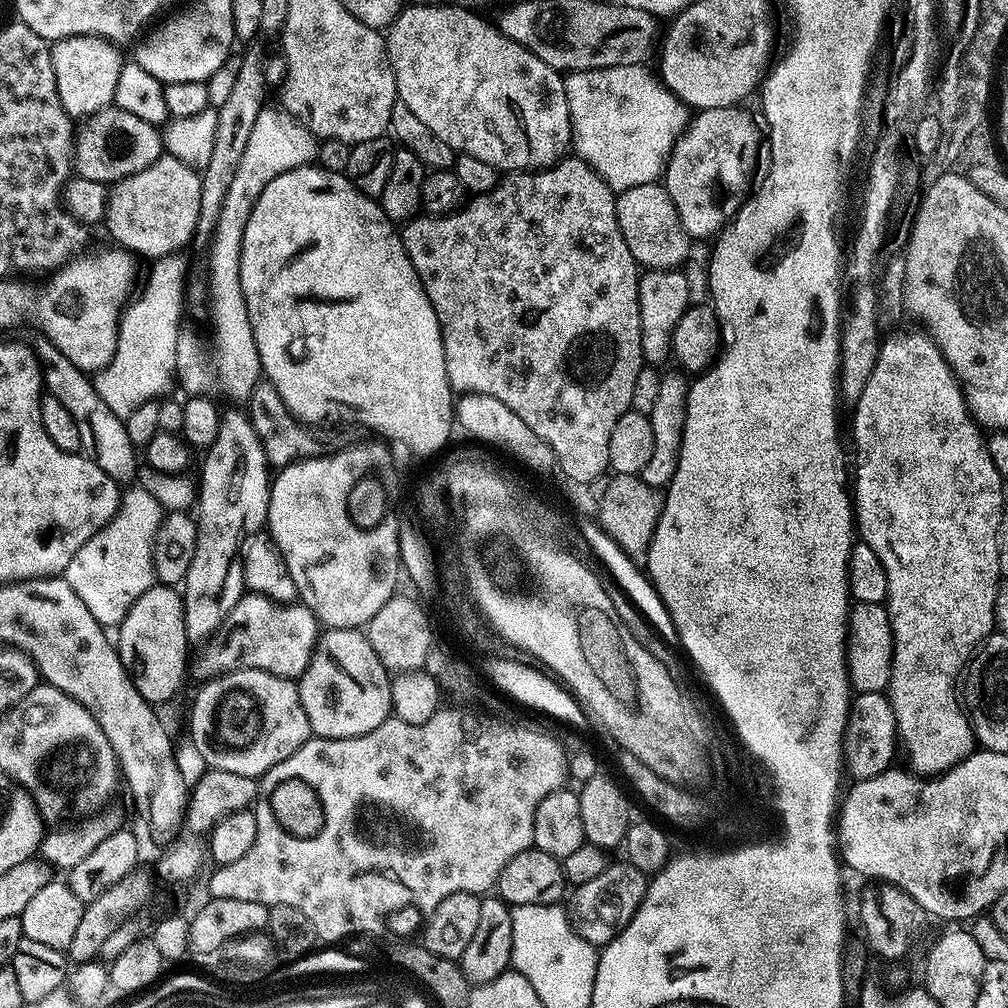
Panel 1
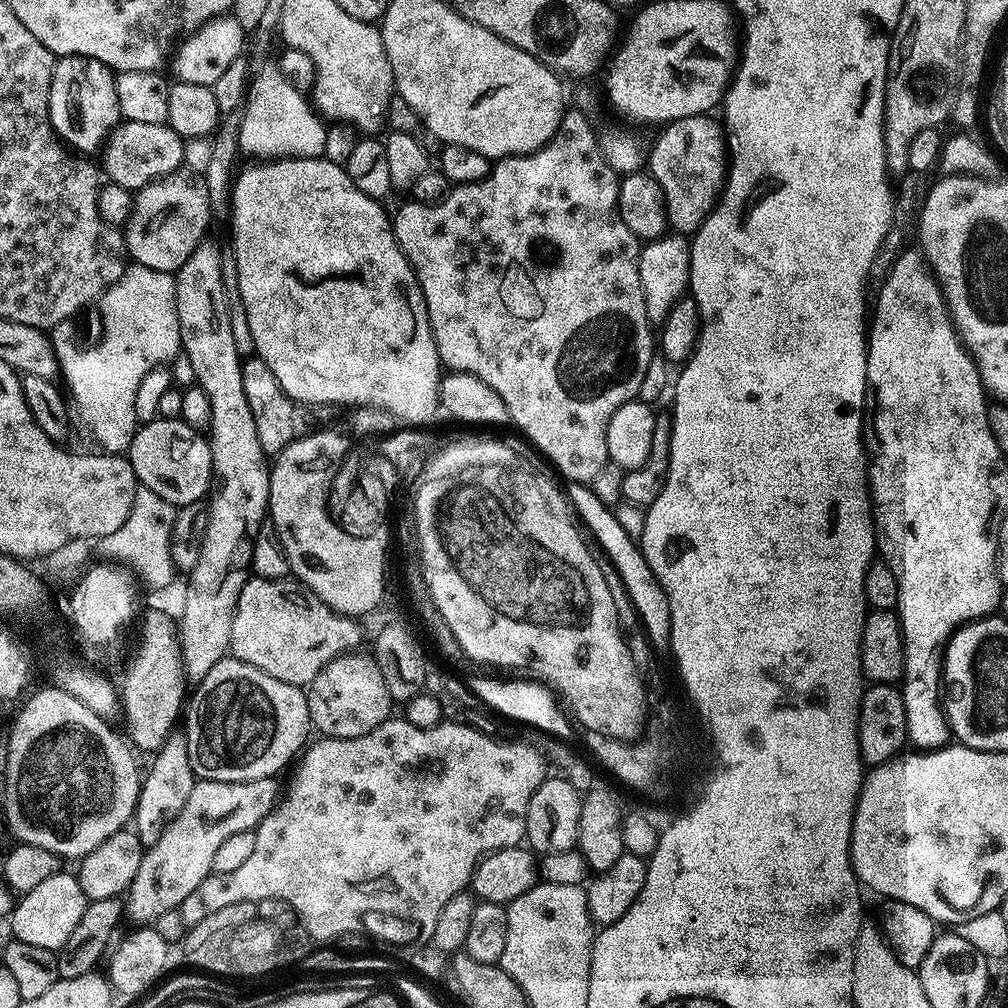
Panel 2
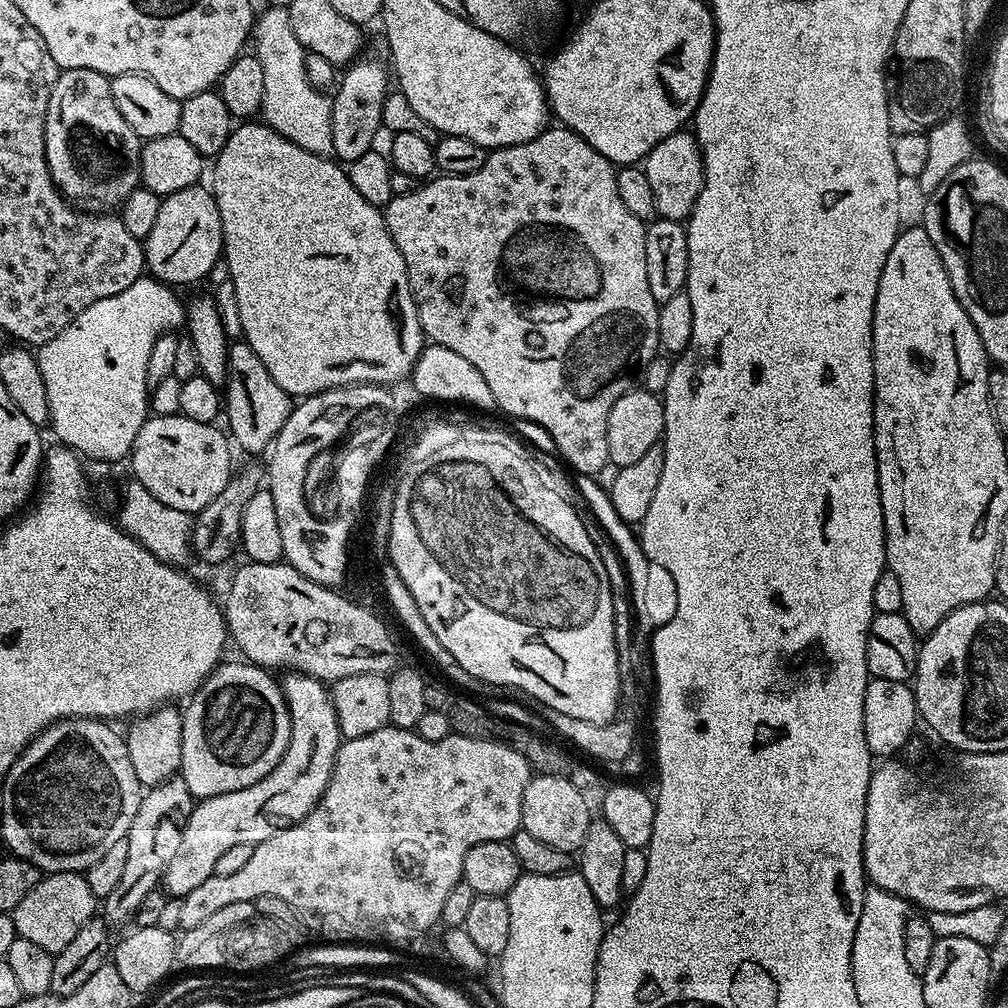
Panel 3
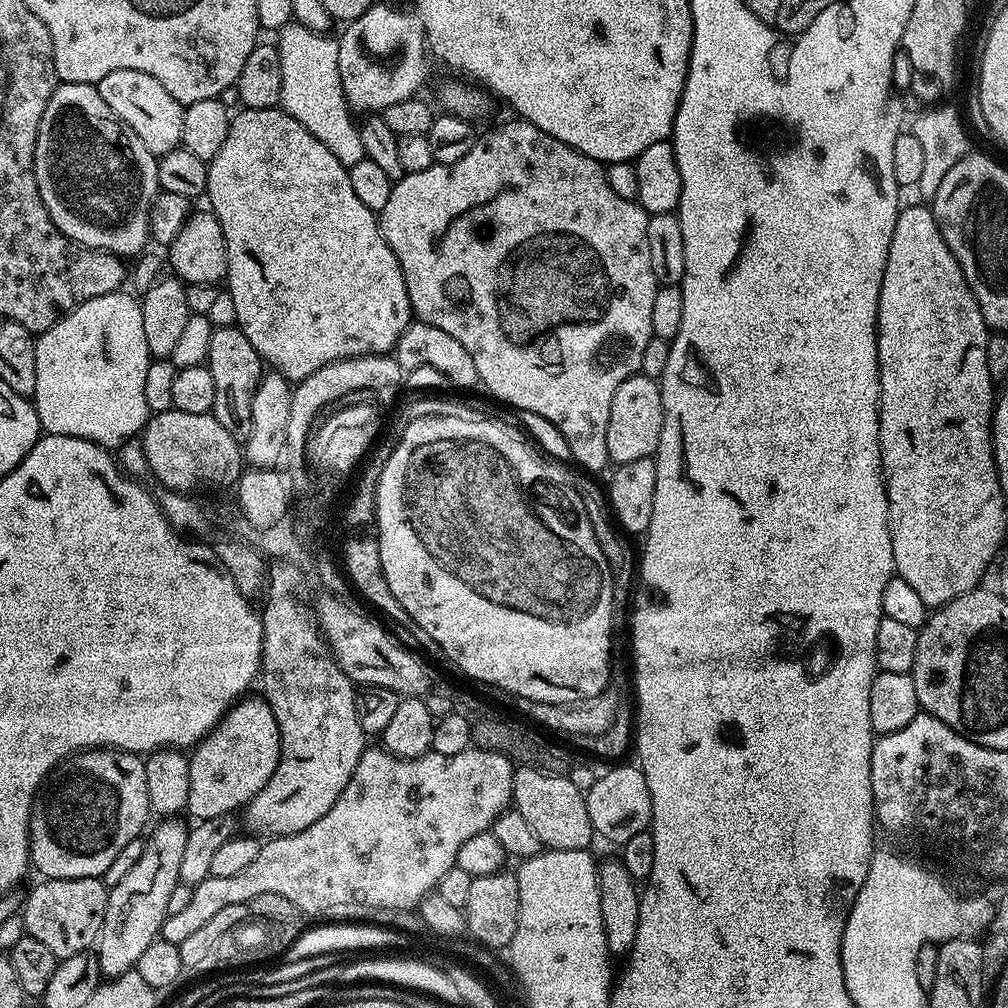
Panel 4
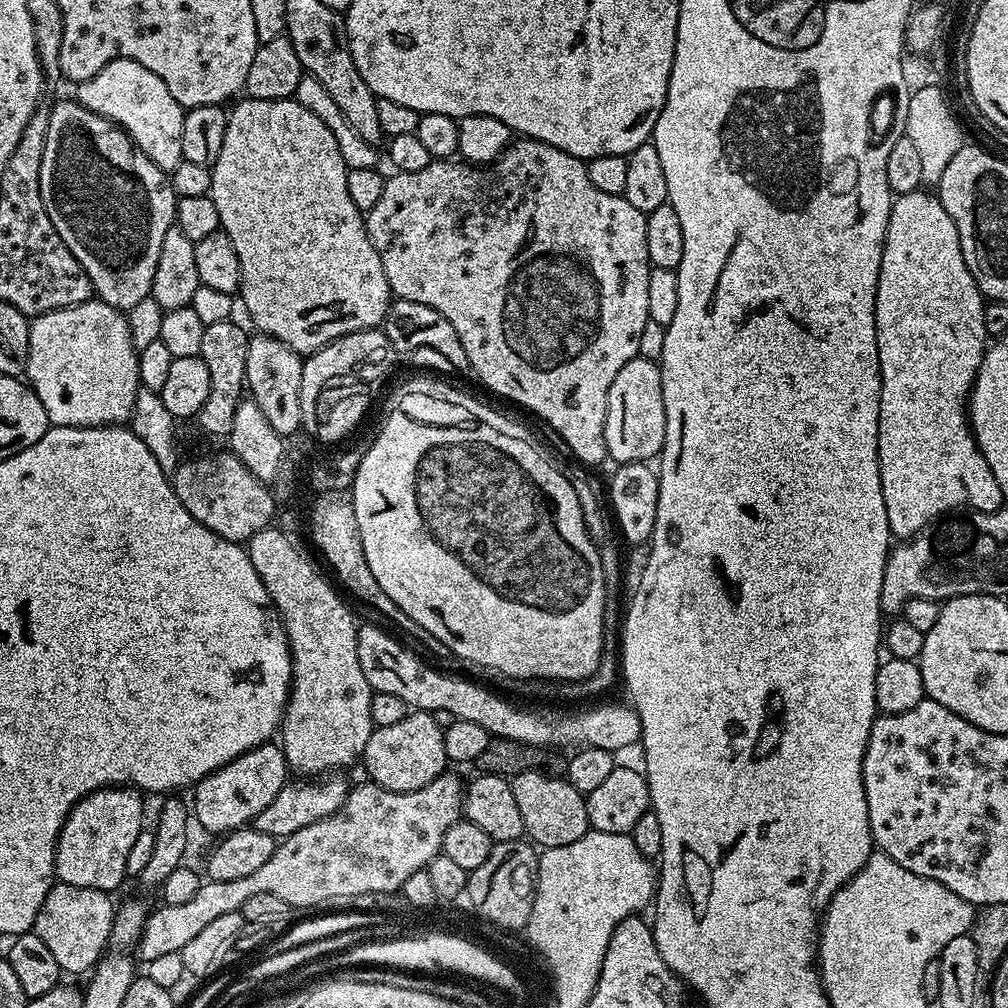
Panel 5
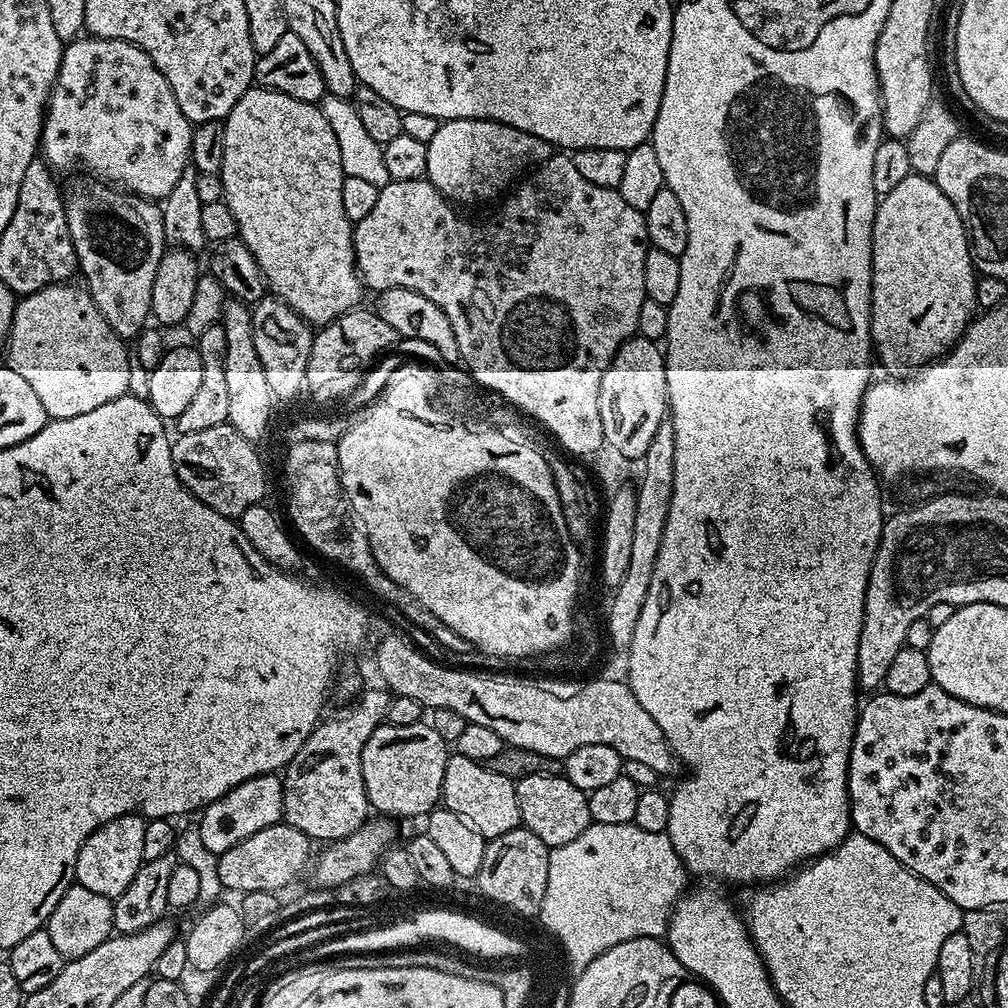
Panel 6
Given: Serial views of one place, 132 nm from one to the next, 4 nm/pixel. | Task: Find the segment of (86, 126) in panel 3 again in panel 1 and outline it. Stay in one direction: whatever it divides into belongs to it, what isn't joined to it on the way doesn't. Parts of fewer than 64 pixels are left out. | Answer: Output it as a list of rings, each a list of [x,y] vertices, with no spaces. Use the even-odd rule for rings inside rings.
[[[75,34],[55,41],[51,50],[56,89],[69,117],[88,116],[113,103],[122,63],[121,49],[113,41],[93,34]]]

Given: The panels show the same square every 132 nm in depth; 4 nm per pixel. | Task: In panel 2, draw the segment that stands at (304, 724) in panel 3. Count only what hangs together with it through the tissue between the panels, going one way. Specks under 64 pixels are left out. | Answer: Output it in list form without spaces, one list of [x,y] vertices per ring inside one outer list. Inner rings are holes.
[[[271,776],[246,782],[197,779],[190,790],[190,798],[186,798],[186,806],[182,806],[182,810],[165,826],[164,831],[151,841],[150,847],[145,851],[142,862],[138,866],[138,874],[134,874],[134,882],[128,887],[126,916],[133,920],[133,925],[155,925],[156,920],[162,918],[162,914],[177,911],[182,901],[195,893],[200,883],[213,873],[212,863],[218,846],[222,846],[222,842],[226,842],[230,834],[253,831],[264,821],[266,814],[278,799],[276,782]]]

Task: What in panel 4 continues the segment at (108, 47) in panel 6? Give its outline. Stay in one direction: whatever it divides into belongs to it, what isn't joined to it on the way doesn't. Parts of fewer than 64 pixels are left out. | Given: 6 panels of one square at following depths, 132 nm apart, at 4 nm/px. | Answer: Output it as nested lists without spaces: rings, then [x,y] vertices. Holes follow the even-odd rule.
[[[114,70],[114,74],[106,74],[106,78],[100,80],[98,87],[106,106],[110,106],[116,117],[126,122],[142,142],[146,142],[146,150],[159,158],[181,147],[185,105],[179,104],[158,78],[142,74],[142,70]]]

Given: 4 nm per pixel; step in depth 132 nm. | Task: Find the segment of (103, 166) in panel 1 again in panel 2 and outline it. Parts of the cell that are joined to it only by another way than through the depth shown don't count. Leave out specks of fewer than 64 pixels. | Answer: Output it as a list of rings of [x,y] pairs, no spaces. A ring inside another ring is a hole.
[[[124,120],[108,133],[102,144],[103,150],[103,175],[108,175],[111,183],[129,190],[139,190],[156,179],[175,173],[184,162],[182,137],[167,124],[154,122]]]

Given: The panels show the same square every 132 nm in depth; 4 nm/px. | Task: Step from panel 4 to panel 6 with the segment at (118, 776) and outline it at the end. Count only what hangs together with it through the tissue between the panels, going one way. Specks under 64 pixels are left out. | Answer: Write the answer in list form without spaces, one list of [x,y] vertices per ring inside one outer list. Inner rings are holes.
[[[120,816],[94,830],[84,843],[84,848],[78,850],[75,883],[86,886],[86,890],[94,890],[94,894],[102,894],[109,898],[123,894],[126,886],[134,882],[134,874],[138,874],[141,864],[145,861],[142,854],[142,838],[146,834],[145,823],[143,816]]]

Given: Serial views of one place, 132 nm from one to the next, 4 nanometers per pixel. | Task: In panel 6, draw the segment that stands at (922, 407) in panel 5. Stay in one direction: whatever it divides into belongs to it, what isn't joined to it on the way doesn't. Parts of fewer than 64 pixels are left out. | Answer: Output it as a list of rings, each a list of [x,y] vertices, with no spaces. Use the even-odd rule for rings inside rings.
[[[915,174],[902,178],[902,183],[894,186],[894,190],[890,190],[890,194],[883,196],[877,203],[876,217],[872,223],[872,334],[870,339],[879,363],[881,360],[888,368],[896,368],[899,364],[919,366],[947,356],[968,329],[968,325],[973,323],[974,313],[978,308],[976,303],[977,279],[978,273],[976,267],[972,265],[972,255],[968,249],[968,235],[964,229],[964,223],[958,210],[954,210],[950,198],[942,194],[935,179]]]

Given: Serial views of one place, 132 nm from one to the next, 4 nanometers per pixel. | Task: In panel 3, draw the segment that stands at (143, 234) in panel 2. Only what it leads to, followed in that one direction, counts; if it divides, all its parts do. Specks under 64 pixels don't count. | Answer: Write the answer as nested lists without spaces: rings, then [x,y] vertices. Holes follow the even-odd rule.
[[[197,186],[178,190],[174,194],[163,197],[158,206],[158,219],[150,230],[150,234],[142,241],[144,245],[144,263],[147,271],[155,279],[169,286],[176,284],[196,284],[203,276],[212,272],[212,267],[222,260],[224,251],[224,235],[222,234],[222,222],[218,214],[216,198],[207,187]]]

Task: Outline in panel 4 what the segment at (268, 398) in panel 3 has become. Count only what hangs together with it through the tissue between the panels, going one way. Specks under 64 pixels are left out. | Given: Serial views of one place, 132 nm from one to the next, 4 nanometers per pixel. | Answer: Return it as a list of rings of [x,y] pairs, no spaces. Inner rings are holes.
[[[213,327],[206,367],[210,374],[214,374],[214,406],[211,413],[218,418],[218,422],[222,422],[222,426],[226,426],[229,434],[234,434],[234,438],[242,442],[250,434],[250,406],[254,402],[254,390],[266,371],[258,350],[250,346],[250,338],[246,338],[240,328]]]

